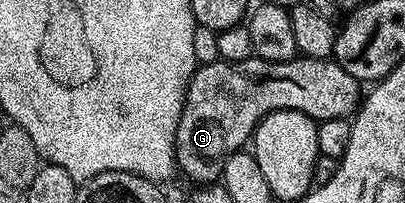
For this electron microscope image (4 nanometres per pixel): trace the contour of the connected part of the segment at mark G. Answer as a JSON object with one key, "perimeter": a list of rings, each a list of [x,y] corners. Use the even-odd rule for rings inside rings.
{"perimeter":[[[251,57],[241,59],[238,63],[204,63],[191,75],[174,138],[174,158],[177,170],[181,174],[183,171],[194,185],[217,184],[226,156],[233,151],[243,150],[259,121],[274,111],[299,111],[315,121],[345,119],[357,112],[360,106],[360,84],[341,65],[335,63],[333,58],[291,57],[285,61],[270,59]]]}

